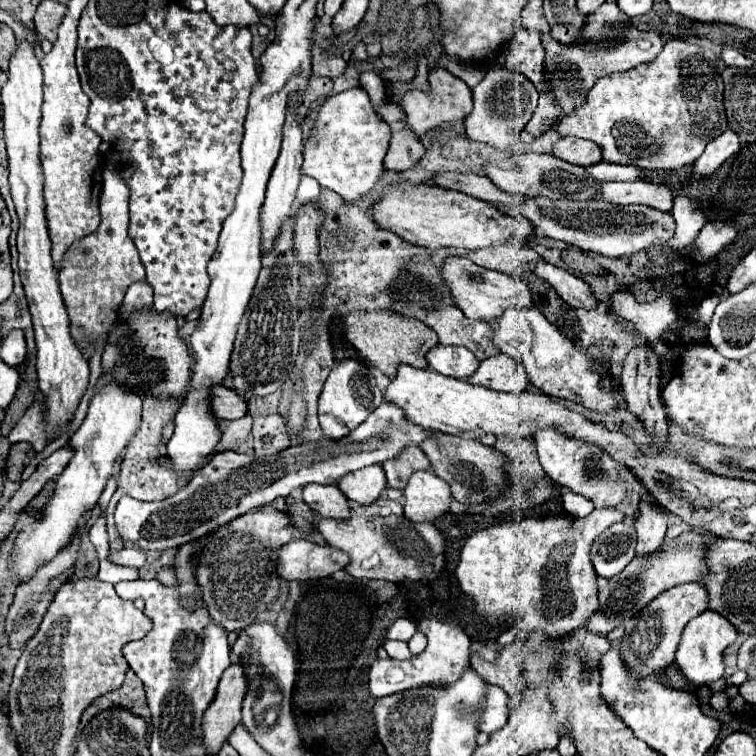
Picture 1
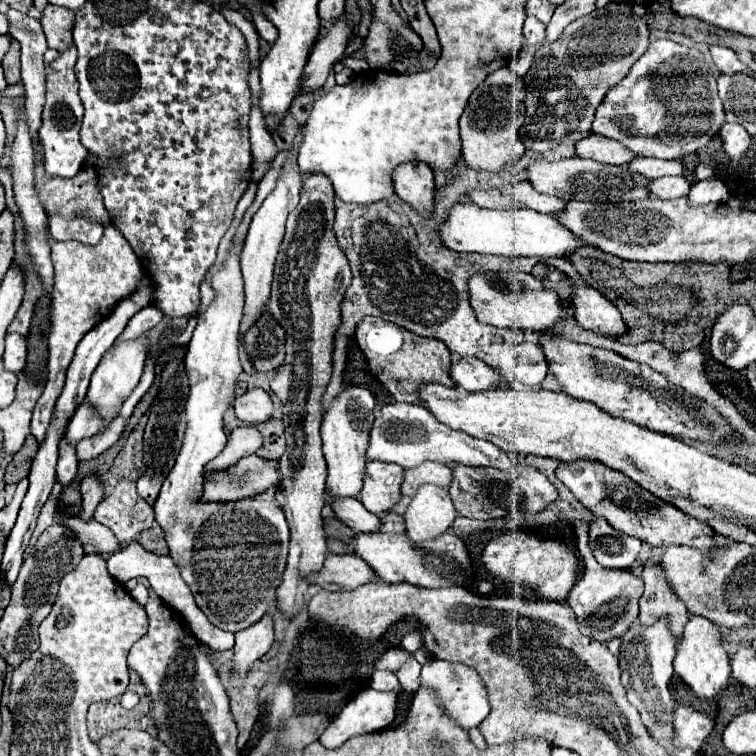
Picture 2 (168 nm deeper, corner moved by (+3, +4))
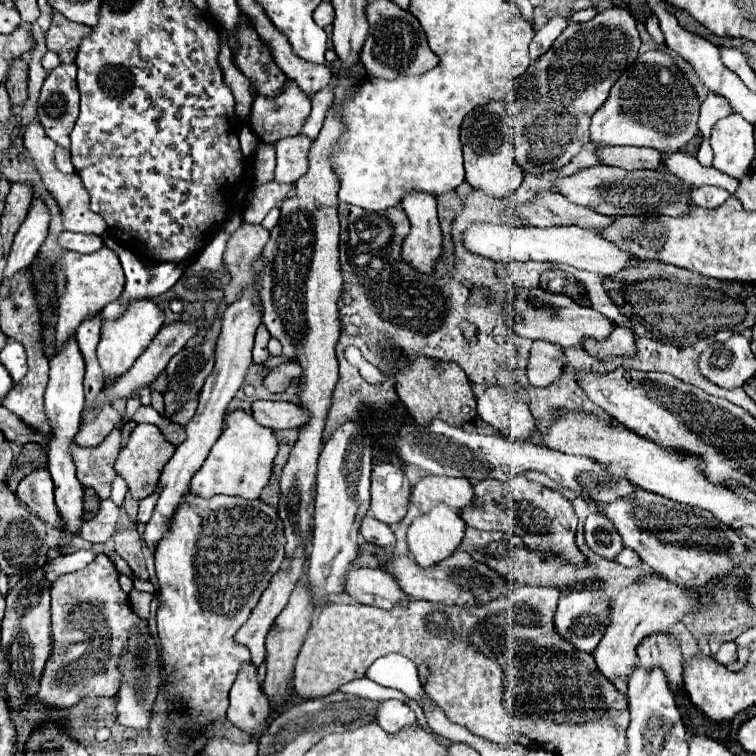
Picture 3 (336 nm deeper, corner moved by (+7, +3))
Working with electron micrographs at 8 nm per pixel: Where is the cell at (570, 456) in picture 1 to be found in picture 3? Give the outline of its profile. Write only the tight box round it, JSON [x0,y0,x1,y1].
[598,488,746,586]

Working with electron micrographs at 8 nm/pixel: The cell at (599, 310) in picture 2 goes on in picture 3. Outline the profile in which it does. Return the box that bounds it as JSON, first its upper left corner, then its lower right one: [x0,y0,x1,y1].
[582,324,634,358]

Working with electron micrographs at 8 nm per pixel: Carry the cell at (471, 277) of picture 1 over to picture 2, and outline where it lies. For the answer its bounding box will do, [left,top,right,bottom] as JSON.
[470,273,566,331]

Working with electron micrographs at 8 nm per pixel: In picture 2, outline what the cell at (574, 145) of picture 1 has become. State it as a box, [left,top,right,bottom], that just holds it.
[576,135,638,165]

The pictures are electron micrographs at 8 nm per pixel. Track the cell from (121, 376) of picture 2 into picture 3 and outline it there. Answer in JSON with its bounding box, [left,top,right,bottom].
[98,300,164,380]

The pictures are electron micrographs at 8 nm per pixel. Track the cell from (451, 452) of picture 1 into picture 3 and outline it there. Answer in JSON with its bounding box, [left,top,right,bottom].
[458,476,584,564]

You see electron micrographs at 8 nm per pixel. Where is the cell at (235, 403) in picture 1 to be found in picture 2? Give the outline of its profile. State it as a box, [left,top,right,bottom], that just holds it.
[234,389,276,425]

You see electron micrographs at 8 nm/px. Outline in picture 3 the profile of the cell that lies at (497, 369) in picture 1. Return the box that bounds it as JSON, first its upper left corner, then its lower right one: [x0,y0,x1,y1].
[526,340,562,386]

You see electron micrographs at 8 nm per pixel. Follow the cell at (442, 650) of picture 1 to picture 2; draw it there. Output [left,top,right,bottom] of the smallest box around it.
[420,661,490,729]

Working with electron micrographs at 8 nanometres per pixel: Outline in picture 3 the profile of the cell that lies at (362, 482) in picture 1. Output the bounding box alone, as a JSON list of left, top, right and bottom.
[370,464,410,524]

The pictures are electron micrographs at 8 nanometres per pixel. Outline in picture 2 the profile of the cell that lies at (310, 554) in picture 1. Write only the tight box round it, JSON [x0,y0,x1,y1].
[308,555,378,589]

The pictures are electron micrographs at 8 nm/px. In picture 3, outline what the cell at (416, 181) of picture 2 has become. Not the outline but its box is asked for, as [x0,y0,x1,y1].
[400,190,442,270]

